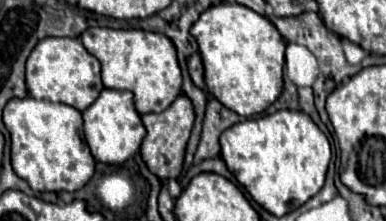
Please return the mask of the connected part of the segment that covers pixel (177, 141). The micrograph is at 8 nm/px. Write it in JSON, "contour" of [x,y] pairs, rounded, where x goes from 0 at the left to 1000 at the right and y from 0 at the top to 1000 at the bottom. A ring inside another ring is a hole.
{"contour":[[[464,425],[459,452],[422,507],[412,516],[370,516],[365,525],[376,579],[381,579],[381,615],[365,652],[365,706],[381,742],[381,760],[417,814],[427,805],[459,805],[474,769],[474,706],[479,706],[479,661],[500,579],[500,543],[505,543],[505,507],[500,507],[500,471],[479,425]]]}

